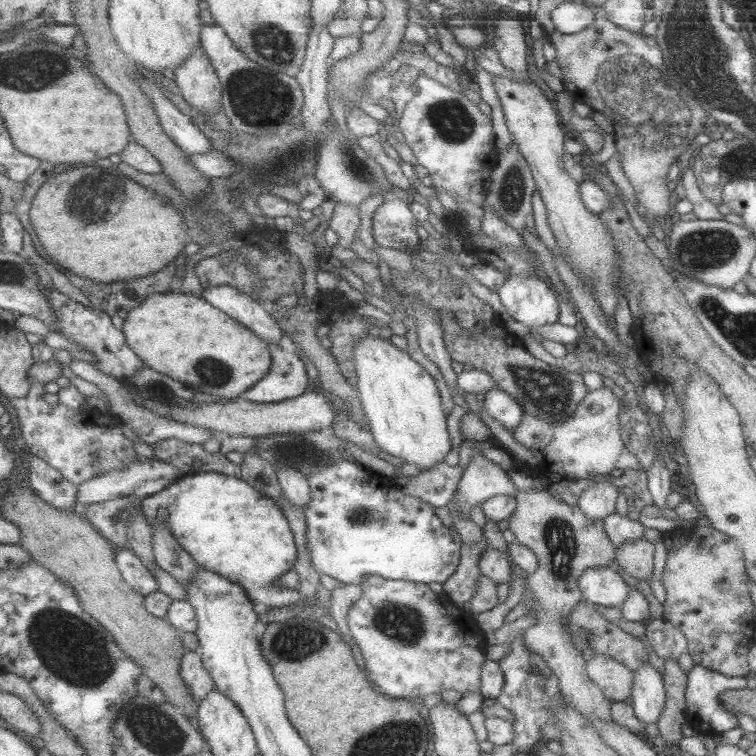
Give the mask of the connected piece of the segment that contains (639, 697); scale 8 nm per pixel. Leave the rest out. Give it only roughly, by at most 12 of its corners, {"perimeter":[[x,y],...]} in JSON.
{"perimeter":[[649,662],[635,672],[629,703],[636,718],[658,722],[667,699]]}

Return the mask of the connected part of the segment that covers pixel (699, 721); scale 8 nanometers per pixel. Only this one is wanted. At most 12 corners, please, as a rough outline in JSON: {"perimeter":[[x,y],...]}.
{"perimeter":[[695,664],[685,692],[686,725],[706,736],[740,727],[720,703],[726,689],[748,686]]}

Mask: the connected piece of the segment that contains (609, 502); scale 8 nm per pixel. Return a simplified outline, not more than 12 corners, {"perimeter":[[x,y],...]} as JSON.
{"perimeter":[[611,480],[583,491],[578,506],[590,520],[616,512],[620,489]]}

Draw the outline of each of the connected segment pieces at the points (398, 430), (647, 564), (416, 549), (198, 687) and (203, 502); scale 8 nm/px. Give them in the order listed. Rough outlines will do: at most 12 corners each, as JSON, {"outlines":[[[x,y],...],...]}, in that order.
{"outlines":[[[379,333],[358,341],[379,447],[422,468],[454,460],[436,378]],[[624,542],[613,563],[640,580],[651,578],[654,544]],[[392,477],[311,478],[320,574],[445,586],[463,535]],[[200,650],[183,658],[182,677],[200,704],[217,687]],[[220,472],[145,497],[200,566],[256,604],[303,601],[276,499]]]}

